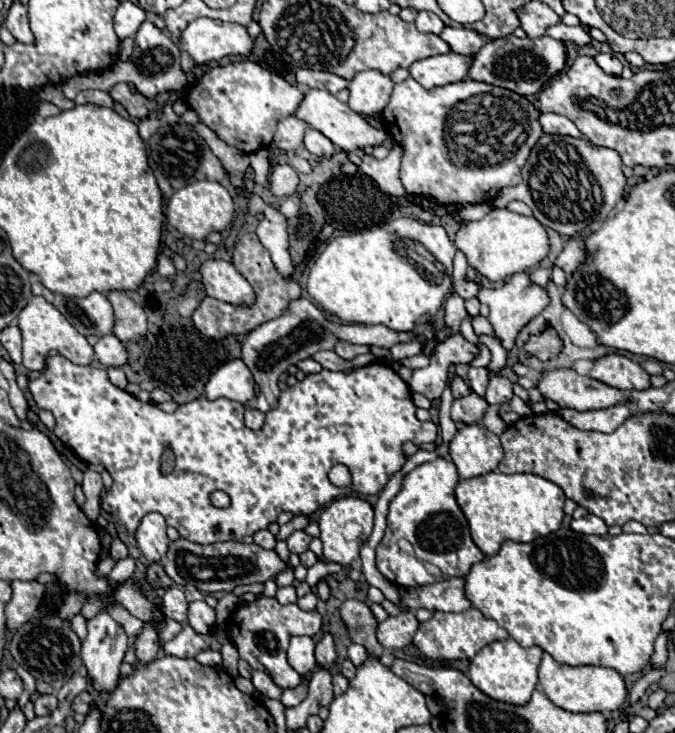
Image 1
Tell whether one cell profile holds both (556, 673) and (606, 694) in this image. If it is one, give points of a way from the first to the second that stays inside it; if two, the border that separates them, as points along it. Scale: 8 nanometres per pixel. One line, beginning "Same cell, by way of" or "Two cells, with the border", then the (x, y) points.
Same cell, by way of (572, 688), (594, 701)

